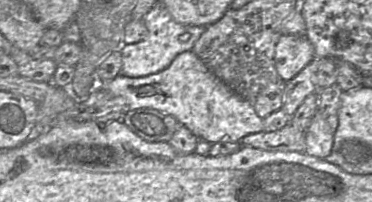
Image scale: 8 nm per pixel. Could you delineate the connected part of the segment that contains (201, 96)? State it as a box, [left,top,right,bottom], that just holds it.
[97,50,264,144]

